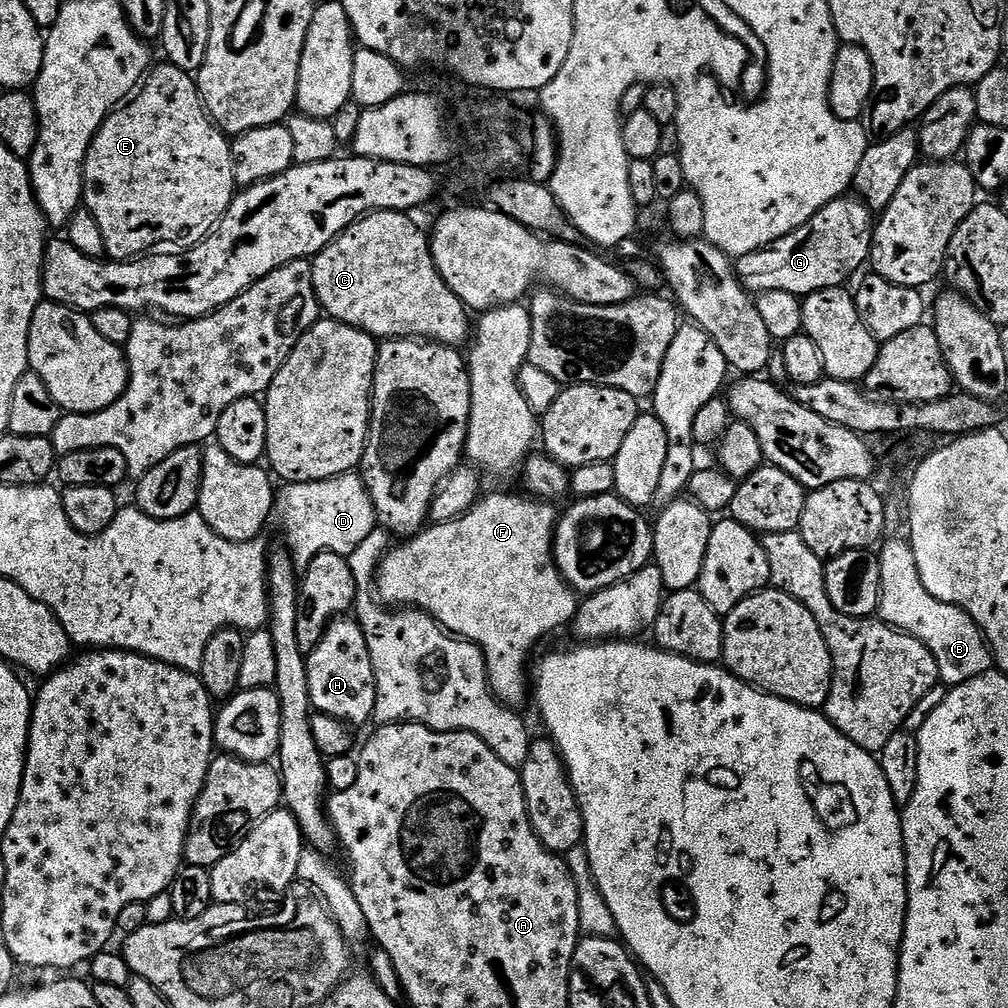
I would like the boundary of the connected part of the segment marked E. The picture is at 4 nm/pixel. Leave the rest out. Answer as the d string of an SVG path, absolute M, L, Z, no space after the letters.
M176 64L155 68L139 91L106 117L84 159L82 204L102 230L105 253L116 262L143 257L159 244L195 248L219 225L238 191L229 137L212 123L193 73L183 72Z

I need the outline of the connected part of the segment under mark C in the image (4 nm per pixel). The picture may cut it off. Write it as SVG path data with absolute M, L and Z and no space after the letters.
M369 212L366 216L361 216L355 224L351 224L345 232L340 233L336 239L331 240L325 248L321 248L311 261L312 266L312 285L316 291L316 298L320 302L320 307L331 319L340 320L343 324L349 324L355 328L361 328L368 332L373 338L379 338L381 341L388 342L393 338L423 338L428 342L437 344L446 344L449 346L460 346L464 339L469 339L470 324L468 328L469 309L465 308L463 302L456 296L450 295L447 288L444 287L440 273L436 270L436 263L432 257L432 245L429 237L424 236L424 232L418 225L412 221L411 215L402 212Z

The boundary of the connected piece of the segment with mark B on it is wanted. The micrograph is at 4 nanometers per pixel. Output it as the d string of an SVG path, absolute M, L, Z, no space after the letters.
M907 539L892 540L881 552L880 561L880 607L878 616L883 623L898 632L918 638L934 654L934 662L938 662L940 680L948 686L966 682L970 678L978 678L993 667L994 657L987 640L984 639L980 627L972 621L958 606L942 602L922 586L922 578L918 574L918 562L914 558L914 550Z

